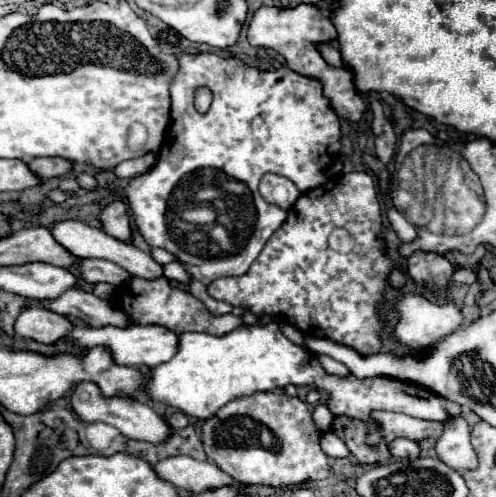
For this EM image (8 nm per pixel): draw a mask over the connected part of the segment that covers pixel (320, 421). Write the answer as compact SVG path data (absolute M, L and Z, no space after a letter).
M319 405L319 407L313 409L313 421L315 421L315 425L319 427L321 433L327 433L327 431L331 431L333 415L331 415L331 411L325 405Z

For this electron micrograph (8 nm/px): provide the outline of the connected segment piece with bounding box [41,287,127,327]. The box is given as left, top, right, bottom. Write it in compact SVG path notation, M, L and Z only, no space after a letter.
M67 289L57 299L43 299L41 305L53 313L59 315L73 315L87 325L123 325L127 327L127 321L123 321L123 313L117 309L111 309L109 301L95 297L91 291L85 289Z

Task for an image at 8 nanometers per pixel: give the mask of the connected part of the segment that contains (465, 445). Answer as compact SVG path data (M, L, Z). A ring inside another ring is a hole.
M463 417L447 419L435 443L437 457L451 469L467 471L477 467L477 455L469 443L469 425Z

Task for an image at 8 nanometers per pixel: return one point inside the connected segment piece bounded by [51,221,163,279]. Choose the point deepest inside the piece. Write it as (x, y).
(82, 241)

